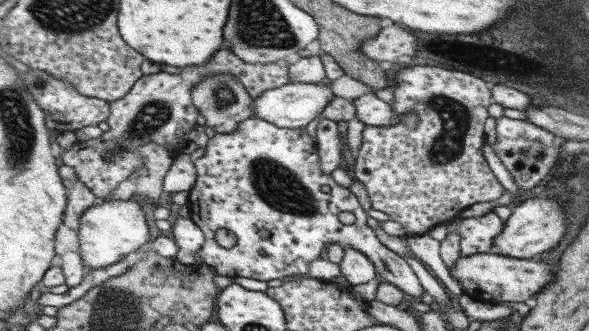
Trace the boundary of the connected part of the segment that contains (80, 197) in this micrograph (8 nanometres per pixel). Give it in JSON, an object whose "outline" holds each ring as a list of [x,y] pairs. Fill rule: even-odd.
{"outline":[[[63,164],[62,174],[68,189],[68,206],[64,223],[71,229],[79,229],[82,224],[83,214],[95,205],[97,196],[92,189],[80,180],[74,167]]]}

